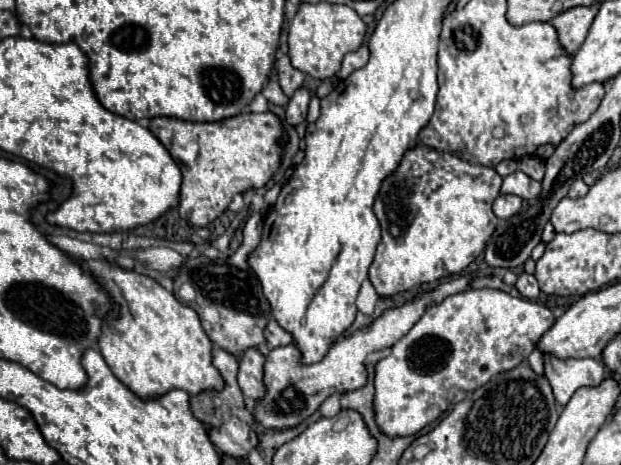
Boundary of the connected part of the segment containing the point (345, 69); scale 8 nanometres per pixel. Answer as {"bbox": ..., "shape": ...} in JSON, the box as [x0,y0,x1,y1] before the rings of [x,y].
{"bbox":[339,44,369,78],"shape":[[[363,44],[357,52],[349,52],[345,58],[343,58],[343,64],[341,64],[341,70],[339,70],[339,78],[347,78],[353,70],[357,68],[363,68],[369,60],[369,48]]]}

